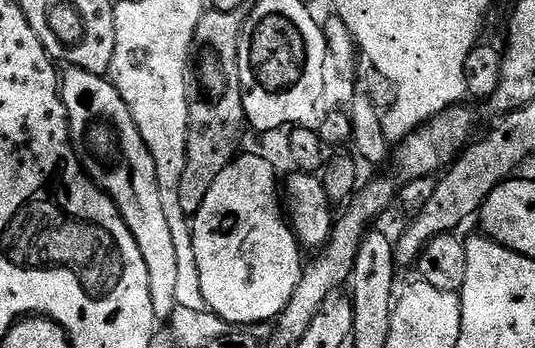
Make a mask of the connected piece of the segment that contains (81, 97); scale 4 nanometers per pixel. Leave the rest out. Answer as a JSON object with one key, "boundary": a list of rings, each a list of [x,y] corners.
{"boundary":[[[69,66],[67,70],[62,75],[60,96],[68,114],[72,146],[80,156],[80,166],[85,175],[110,196],[134,241],[138,241],[142,261],[146,261],[150,273],[150,301],[154,301],[154,313],[157,320],[168,321],[178,304],[176,294],[179,291],[181,294],[182,284],[178,277],[174,236],[170,234],[169,208],[160,196],[154,157],[116,84],[104,75],[83,71],[80,67]]]}

